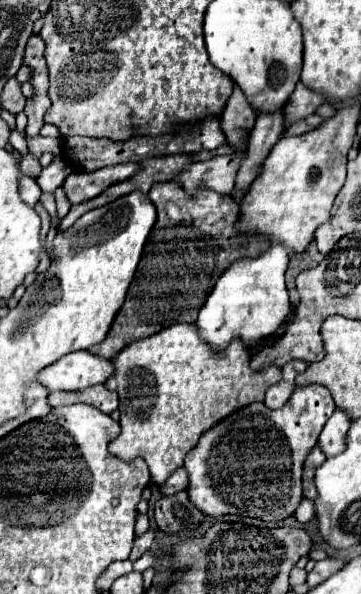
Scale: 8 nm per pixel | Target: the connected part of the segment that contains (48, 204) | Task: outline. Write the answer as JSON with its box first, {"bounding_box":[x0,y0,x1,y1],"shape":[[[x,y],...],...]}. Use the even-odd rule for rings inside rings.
{"bounding_box":[39,195,59,227],"shape":[[[41,195],[41,199],[39,199],[39,203],[47,209],[47,213],[51,215],[51,219],[53,219],[53,227],[57,227],[59,225],[59,219],[57,219],[57,209],[55,209],[55,197],[53,195]]]}

